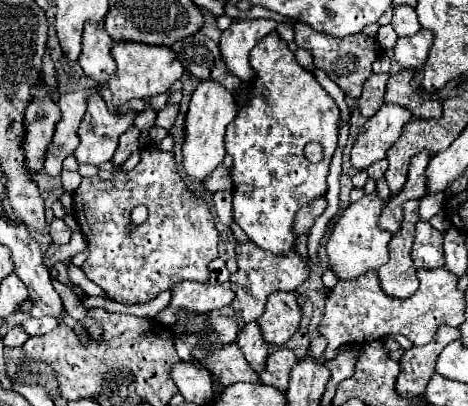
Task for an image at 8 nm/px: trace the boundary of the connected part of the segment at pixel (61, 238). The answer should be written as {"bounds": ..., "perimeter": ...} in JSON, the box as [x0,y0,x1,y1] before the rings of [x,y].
{"bounds":[49,218,71,244],"perimeter":[[[53,218],[49,224],[49,234],[53,244],[67,244],[71,238],[71,228],[61,218]]]}

